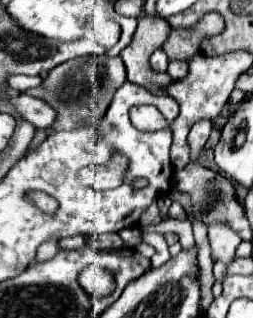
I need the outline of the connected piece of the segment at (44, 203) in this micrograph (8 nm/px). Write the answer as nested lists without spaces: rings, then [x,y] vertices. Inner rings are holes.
[[[28,192],[26,196],[28,196],[28,200],[30,200],[36,208],[40,208],[40,210],[46,212],[46,214],[54,214],[56,208],[58,208],[58,202],[56,202],[52,196],[44,194],[44,192],[32,192],[32,194]]]

